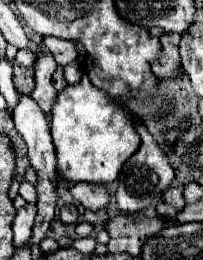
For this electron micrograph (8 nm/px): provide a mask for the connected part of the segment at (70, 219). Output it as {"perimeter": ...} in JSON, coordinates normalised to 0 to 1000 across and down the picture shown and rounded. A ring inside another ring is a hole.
{"perimeter":[[[310,788],[300,812],[291,812],[291,842],[310,865],[350,865],[350,858],[379,858],[379,796],[369,788]]]}

